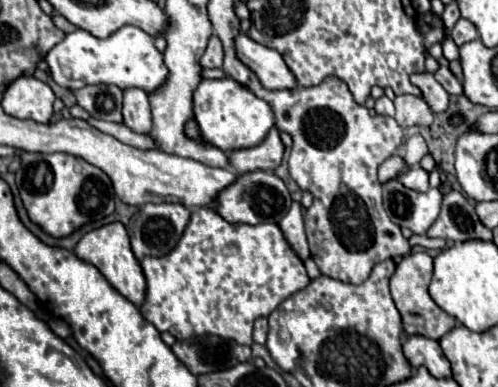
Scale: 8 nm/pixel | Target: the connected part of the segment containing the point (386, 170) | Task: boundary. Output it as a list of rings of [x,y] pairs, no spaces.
[[[393,154],[393,156],[389,156],[389,158],[379,166],[379,180],[385,184],[385,182],[389,182],[389,180],[393,180],[393,178],[399,178],[407,168],[409,168],[409,166],[405,164],[405,160],[401,160],[397,154]]]

